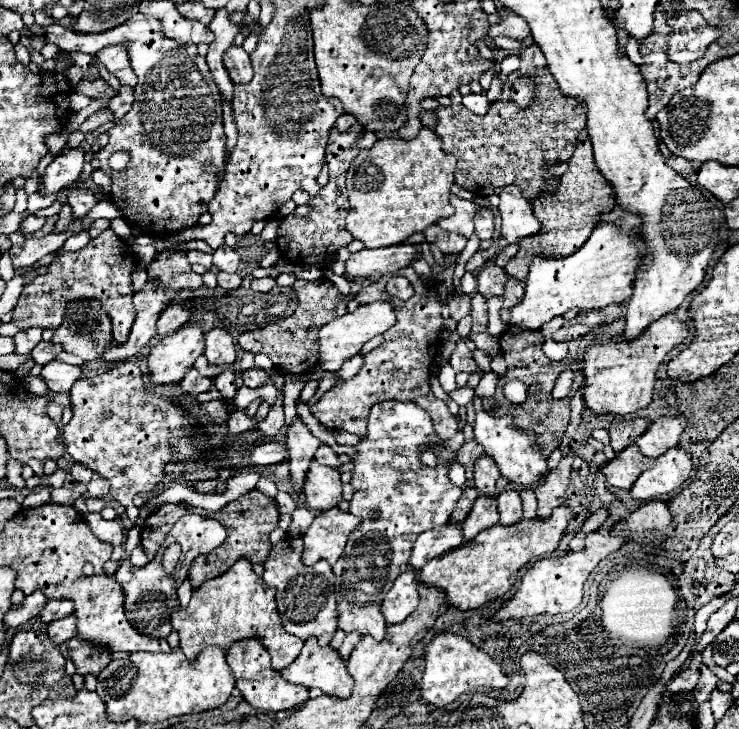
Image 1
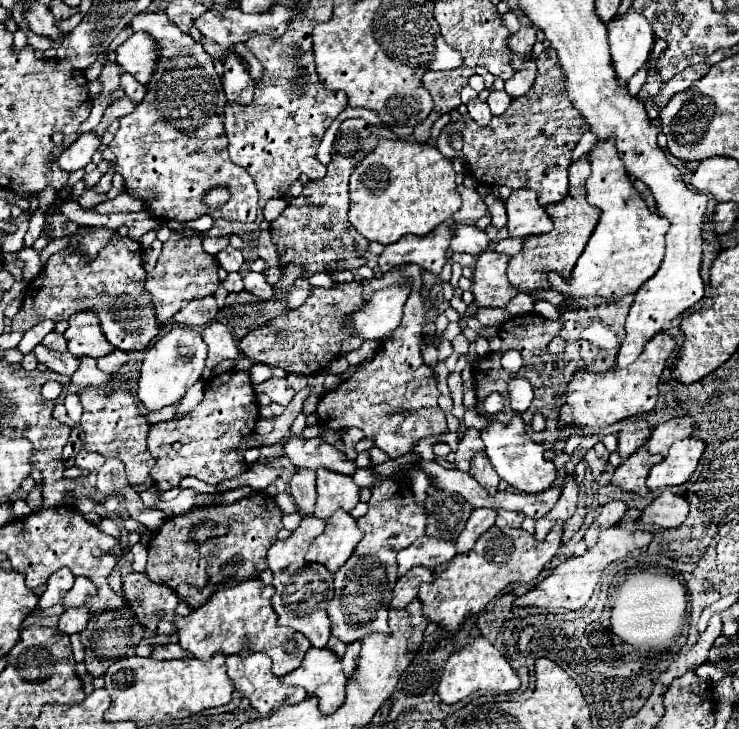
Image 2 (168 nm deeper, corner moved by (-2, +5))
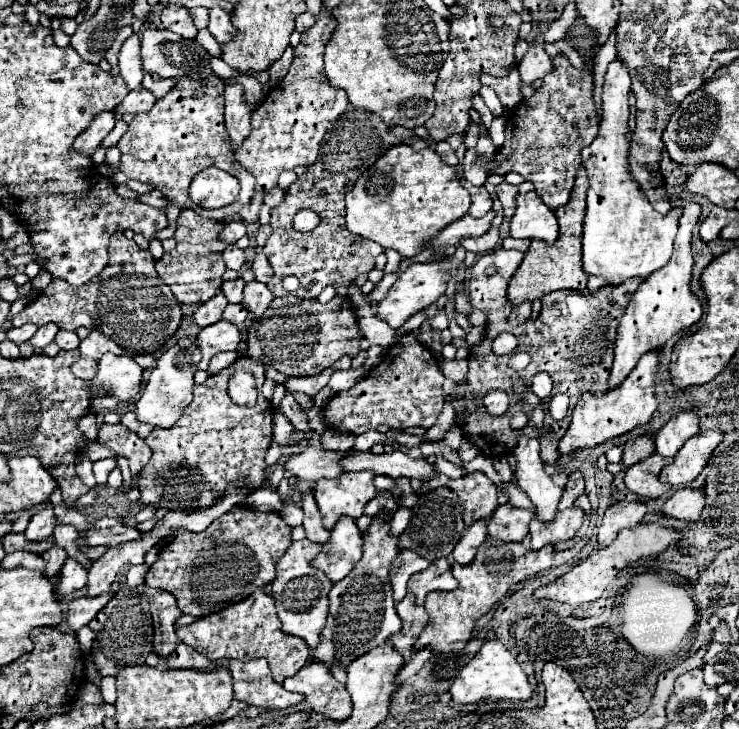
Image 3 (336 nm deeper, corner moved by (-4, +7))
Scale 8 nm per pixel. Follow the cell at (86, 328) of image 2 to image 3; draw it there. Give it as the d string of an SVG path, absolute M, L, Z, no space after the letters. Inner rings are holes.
M96 321L96 325L92 327L90 335L86 339L80 341L80 357L90 357L90 359L100 359L104 353L114 353L114 355L120 355L122 349L108 337L100 331L100 323Z

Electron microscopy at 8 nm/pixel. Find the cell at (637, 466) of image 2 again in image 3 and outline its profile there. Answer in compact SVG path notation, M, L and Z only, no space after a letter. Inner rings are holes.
M654 453L652 457L646 457L644 461L632 465L626 469L624 475L624 483L626 487L640 495L642 499L658 499L660 495L664 495L666 491L670 491L672 487L666 483L658 481L658 473L664 465L668 465L672 459L664 459L658 453Z

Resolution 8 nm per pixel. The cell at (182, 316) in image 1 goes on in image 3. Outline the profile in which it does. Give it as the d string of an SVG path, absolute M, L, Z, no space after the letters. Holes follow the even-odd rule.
M220 291L220 293L214 295L210 301L202 303L192 317L194 317L194 321L196 321L200 327L208 327L208 325L212 325L212 323L216 323L216 321L222 319L222 311L224 311L226 305L228 305L228 301L226 301L224 293Z

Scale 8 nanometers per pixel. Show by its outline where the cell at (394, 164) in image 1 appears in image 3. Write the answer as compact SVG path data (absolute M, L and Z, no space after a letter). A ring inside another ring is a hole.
M394 145L382 157L376 159L372 167L364 171L364 175L354 183L352 191L346 195L346 227L350 233L372 239L380 243L384 249L392 247L404 257L412 257L422 251L422 245L436 237L440 229L448 223L466 215L470 207L470 193L460 185L454 167L446 165L442 157L426 147L422 151L414 151L410 145Z

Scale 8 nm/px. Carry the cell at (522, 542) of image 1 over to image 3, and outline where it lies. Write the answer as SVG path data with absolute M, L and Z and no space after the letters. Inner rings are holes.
M486 537L484 545L480 545L480 551L476 553L472 565L452 565L452 575L460 581L458 589L454 591L432 591L428 593L424 607L428 611L428 623L422 629L416 649L432 647L434 653L446 653L454 649L464 649L468 639L472 637L474 621L490 611L490 607L502 599L508 589L516 583L526 581L528 577L546 571L552 567L554 547L544 545L540 551L526 551L522 543L508 543L508 541L496 541L494 537Z

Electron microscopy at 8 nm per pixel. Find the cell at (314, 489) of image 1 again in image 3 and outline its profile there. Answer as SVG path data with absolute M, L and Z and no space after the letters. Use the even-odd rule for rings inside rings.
M358 471L342 473L336 479L320 479L314 485L314 497L326 529L332 529L342 515L358 519L364 513L364 505L376 493L372 479L372 471Z

